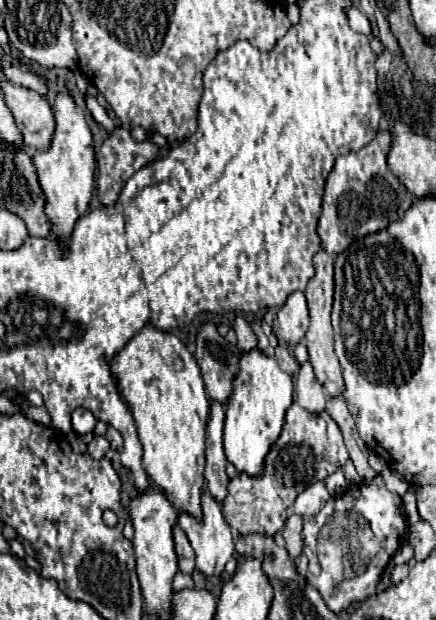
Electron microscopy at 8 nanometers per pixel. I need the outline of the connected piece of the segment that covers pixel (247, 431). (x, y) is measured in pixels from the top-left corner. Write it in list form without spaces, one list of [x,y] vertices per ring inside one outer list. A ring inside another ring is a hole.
[[[258,348],[240,358],[240,374],[232,398],[226,404],[224,422],[224,452],[238,472],[252,478],[262,474],[266,456],[282,432],[286,410],[292,406],[292,390],[292,378],[280,370],[276,358],[262,354]]]

